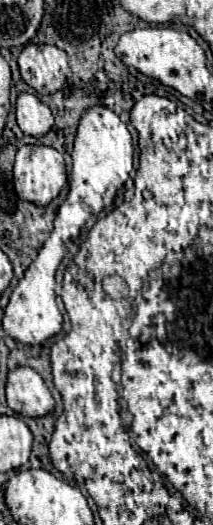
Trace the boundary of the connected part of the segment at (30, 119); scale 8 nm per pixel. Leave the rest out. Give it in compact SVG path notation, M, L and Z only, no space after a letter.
M32 93L18 95L16 119L18 119L18 127L22 129L22 133L32 135L32 137L46 135L54 125L54 117L52 117L52 111L48 109L48 105L44 105Z

